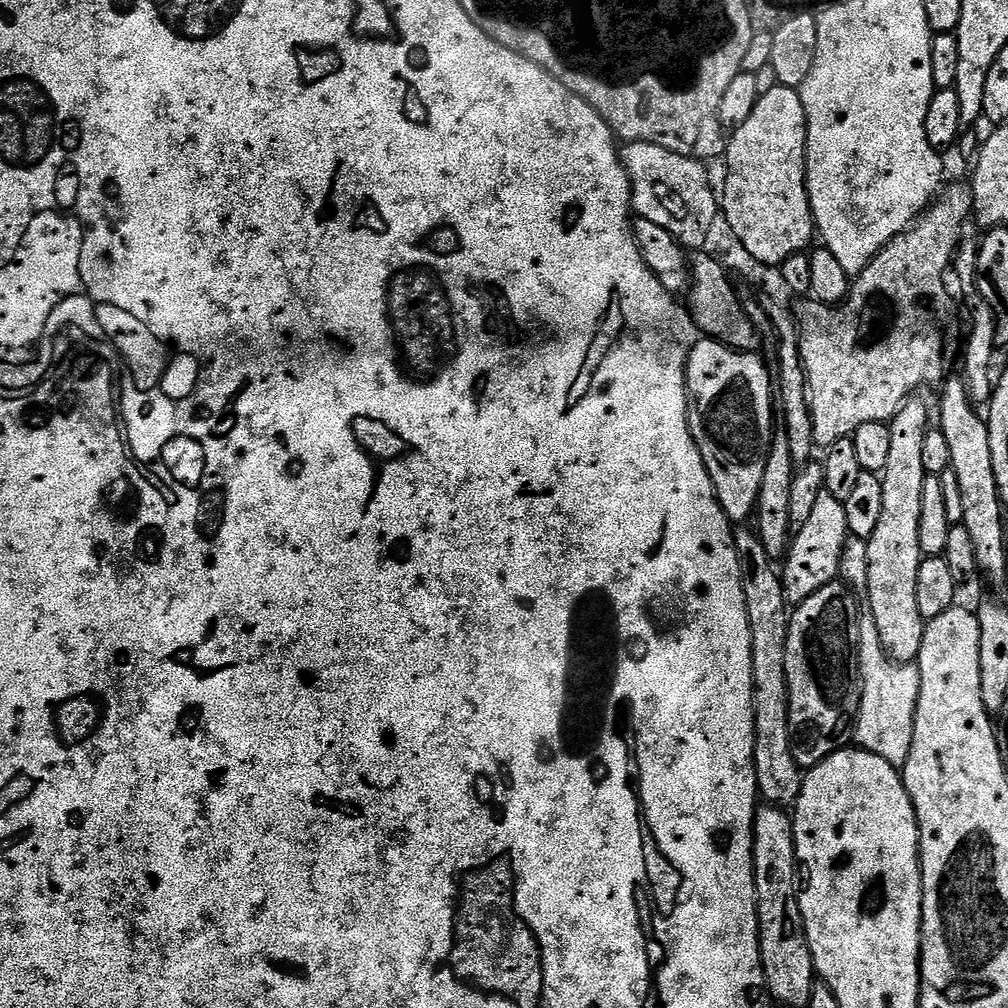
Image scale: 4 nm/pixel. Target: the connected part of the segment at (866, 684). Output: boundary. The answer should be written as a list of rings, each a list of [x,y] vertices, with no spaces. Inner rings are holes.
[[[868,610],[860,613],[860,682],[862,695],[860,697],[860,713],[856,715],[854,725],[855,743],[863,751],[890,762],[896,769],[903,769],[904,763],[910,758],[910,750],[914,742],[914,722],[920,693],[920,669],[915,663],[899,664],[889,656],[882,638],[878,634],[878,626],[874,622],[871,611]]]

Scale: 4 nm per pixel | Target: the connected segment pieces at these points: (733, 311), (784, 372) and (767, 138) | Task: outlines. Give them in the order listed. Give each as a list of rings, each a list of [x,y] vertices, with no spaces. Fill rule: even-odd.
[[[696,250],[690,256],[690,287],[687,289],[687,307],[690,309],[690,320],[701,328],[701,333],[722,340],[737,348],[739,352],[756,352],[762,337],[756,331],[754,322],[744,315],[741,297],[736,297],[736,288],[728,281],[729,269],[714,256],[708,256],[703,250]]]
[[[763,297],[762,303],[770,322],[776,328],[775,347],[780,358],[780,376],[778,372],[778,398],[784,402],[784,424],[782,431],[790,442],[790,454],[798,466],[803,466],[813,459],[812,451],[818,445],[814,438],[812,405],[810,403],[810,385],[808,373],[804,370],[804,359],[800,356],[800,330],[796,323],[793,309],[787,304],[778,302],[774,297]]]
[[[777,86],[760,98],[758,106],[742,126],[738,126],[726,144],[728,181],[722,192],[722,218],[729,223],[729,230],[742,242],[758,262],[780,266],[792,255],[803,253],[814,240],[812,211],[808,201],[806,157],[808,155],[808,127],[806,110],[799,91]]]

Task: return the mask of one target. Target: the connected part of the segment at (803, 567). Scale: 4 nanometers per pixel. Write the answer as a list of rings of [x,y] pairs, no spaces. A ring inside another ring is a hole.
[[[829,492],[818,494],[818,502],[813,507],[806,526],[795,529],[792,543],[788,545],[788,555],[782,562],[784,596],[789,605],[806,602],[810,594],[818,594],[822,586],[833,583],[840,576],[842,554],[849,538],[844,501],[834,498],[834,494]]]

